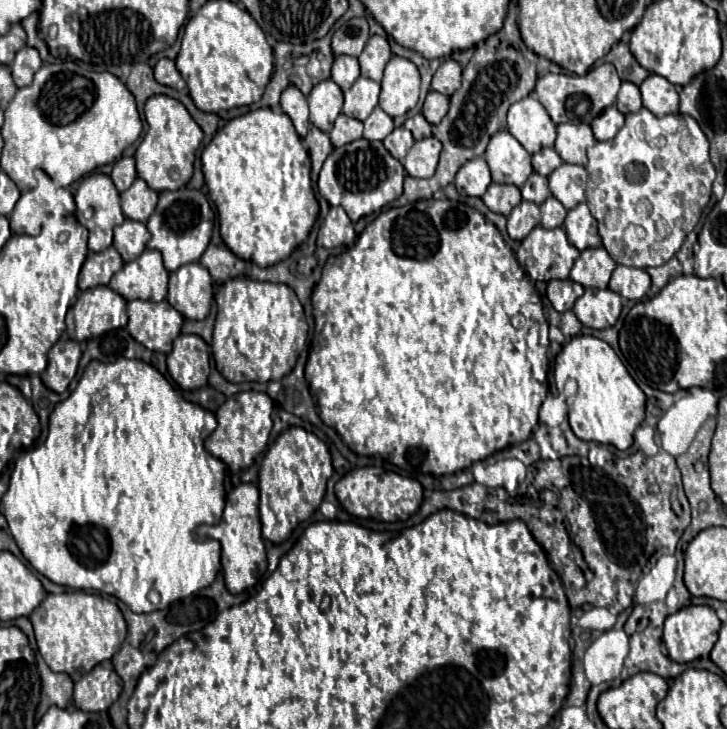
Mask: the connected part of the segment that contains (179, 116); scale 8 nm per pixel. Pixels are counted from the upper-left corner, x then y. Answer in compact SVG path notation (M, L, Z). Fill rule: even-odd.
M168 95L150 97L144 105L144 117L148 123L148 131L134 155L136 173L154 191L176 191L184 187L192 177L196 149L200 147L204 133L190 117L186 107Z

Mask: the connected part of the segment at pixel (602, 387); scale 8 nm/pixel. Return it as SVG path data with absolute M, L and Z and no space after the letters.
M592 335L572 337L554 361L554 377L558 391L562 391L568 377L578 381L578 393L566 399L570 427L578 439L614 445L620 451L626 451L634 443L632 435L644 421L646 395L608 343Z

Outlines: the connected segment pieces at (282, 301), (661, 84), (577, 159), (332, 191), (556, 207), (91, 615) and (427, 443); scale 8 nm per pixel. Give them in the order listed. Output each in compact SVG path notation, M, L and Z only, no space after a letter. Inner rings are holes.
M246 277L230 279L216 293L216 305L218 315L214 325L212 355L216 369L224 379L230 383L266 383L280 379L294 369L299 354L306 347L309 327L303 307L288 285L262 283Z
M650 75L640 85L642 105L656 117L678 113L678 91L676 87L660 75Z
M564 123L558 127L558 137L556 137L556 151L562 157L564 163L574 163L574 165L586 165L586 149L596 143L594 133L590 125L580 123Z
M358 139L328 155L318 177L318 191L332 207L344 207L348 217L356 223L360 217L380 211L390 201L398 199L402 195L404 177L406 171L402 163L384 149L382 141Z
M548 197L542 205L540 205L540 213L542 213L542 221L540 225L544 229L554 229L554 227L562 227L564 223L564 217L566 217L566 209L564 205L554 199L554 197Z
M70 591L60 595L48 595L40 607L30 615L38 651L52 671L68 673L78 681L98 663L110 659L126 637L126 621L116 603L104 599L98 593Z
M426 199L382 211L370 225L366 225L354 247L326 261L322 279L312 293L312 305L316 327L306 363L306 381L316 395L320 419L328 427L334 427L356 455L380 455L400 469L410 469L406 473L432 473L440 477L466 469L474 461L486 459L508 445L526 441L538 425L538 409L548 393L548 321L544 317L540 295L530 277L520 269L514 251L507 246L500 231L476 209L460 201ZM542 327L546 327L546 345L540 343Z

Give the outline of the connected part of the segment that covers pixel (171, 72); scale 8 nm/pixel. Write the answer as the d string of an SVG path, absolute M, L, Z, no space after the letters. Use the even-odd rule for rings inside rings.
M166 57L156 63L156 67L154 67L154 77L156 77L158 83L162 83L162 85L166 85L166 87L172 87L172 89L178 89L178 91L186 87L186 83L184 83L182 75L178 73L174 61L172 61L172 59L166 59Z

